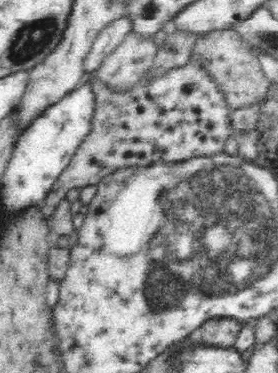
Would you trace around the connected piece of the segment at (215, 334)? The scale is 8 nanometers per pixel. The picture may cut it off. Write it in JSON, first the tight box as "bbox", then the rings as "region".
{"bbox":[196,318,244,348],"region":[[[211,318],[196,331],[196,339],[205,346],[232,348],[244,325],[231,318]]]}

